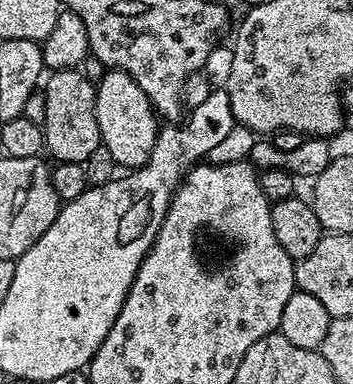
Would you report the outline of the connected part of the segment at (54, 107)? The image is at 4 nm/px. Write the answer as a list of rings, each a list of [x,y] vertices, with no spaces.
[[[82,70],[74,71],[53,71],[46,76],[45,86],[42,88],[45,97],[45,121],[42,125],[43,141],[46,154],[52,155],[52,160],[60,163],[84,163],[101,145],[99,130],[97,129],[97,109],[95,108],[95,88],[96,84],[91,83],[83,76]]]

